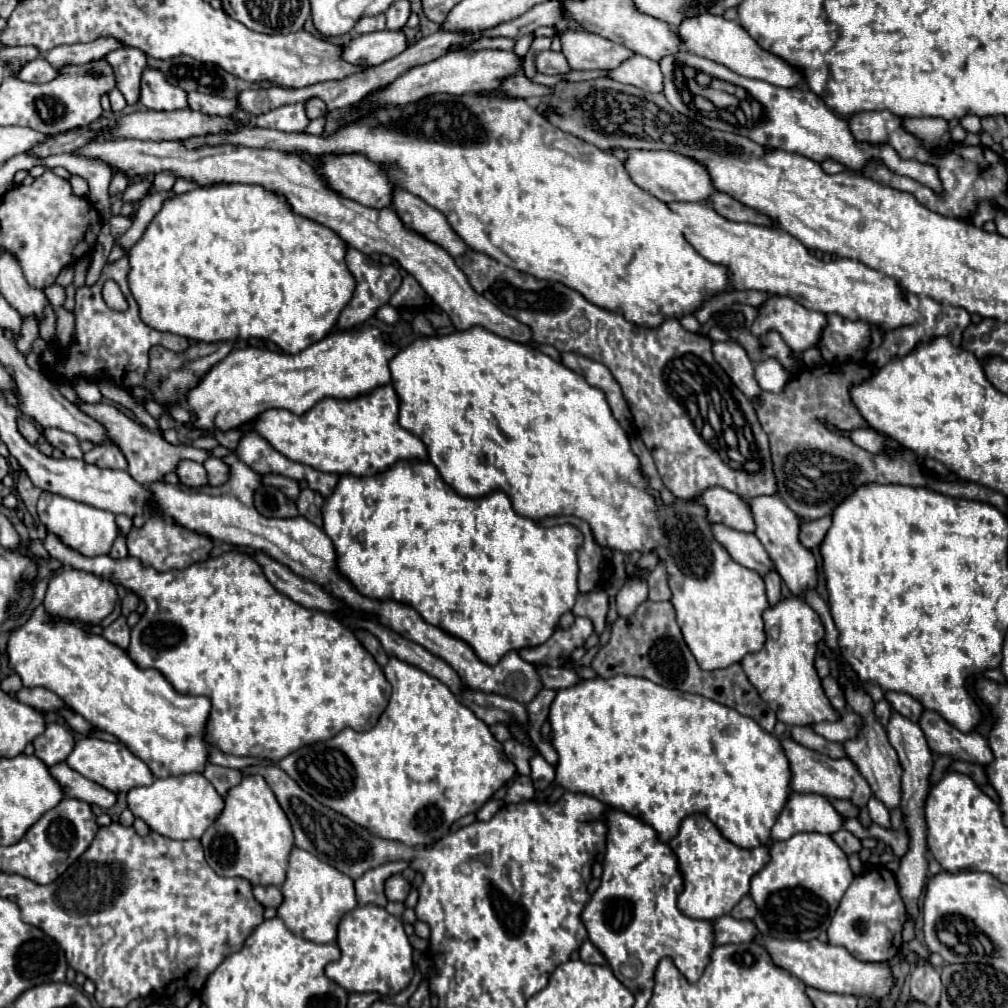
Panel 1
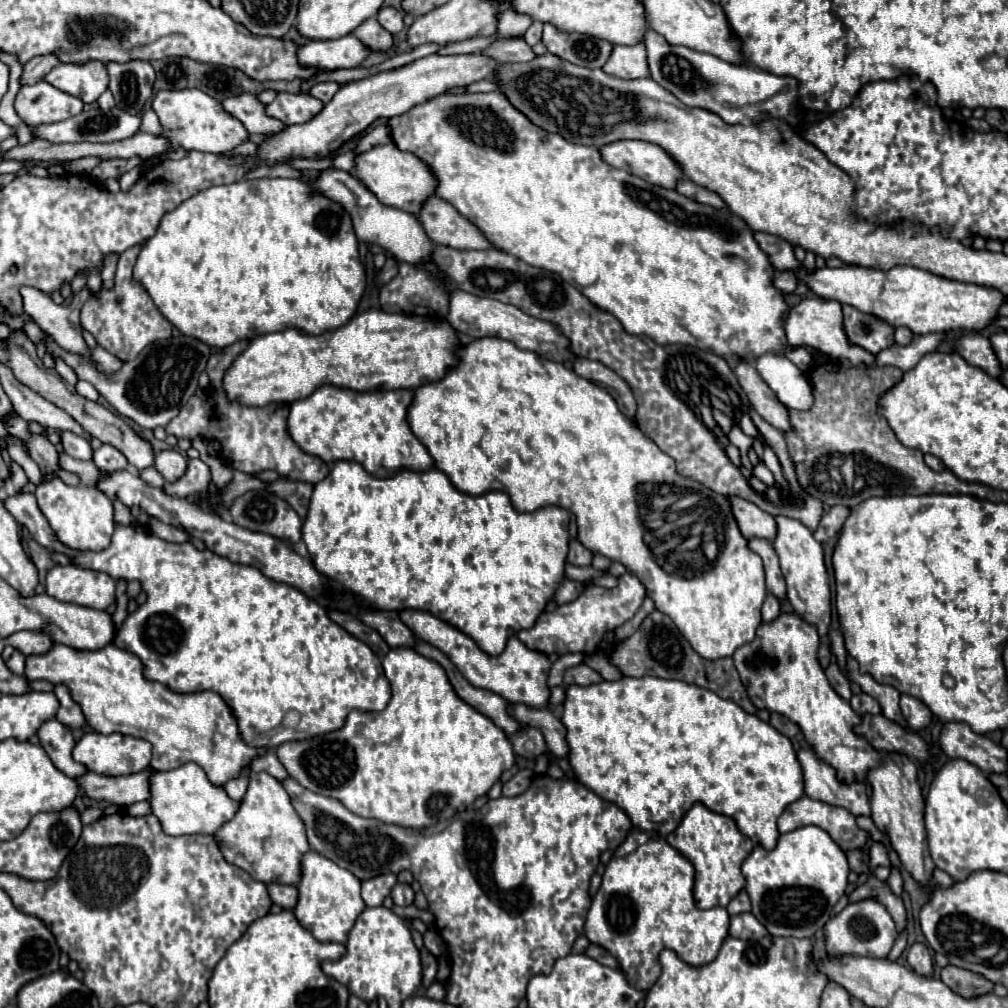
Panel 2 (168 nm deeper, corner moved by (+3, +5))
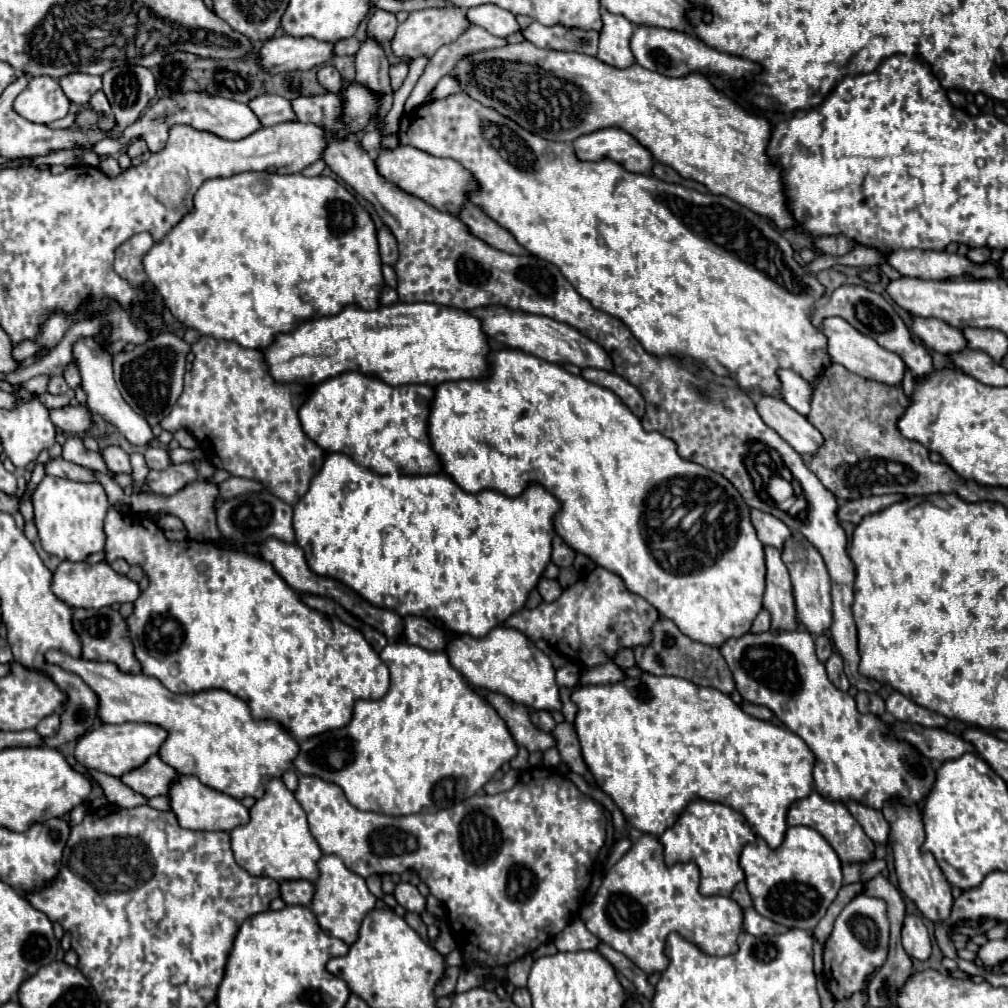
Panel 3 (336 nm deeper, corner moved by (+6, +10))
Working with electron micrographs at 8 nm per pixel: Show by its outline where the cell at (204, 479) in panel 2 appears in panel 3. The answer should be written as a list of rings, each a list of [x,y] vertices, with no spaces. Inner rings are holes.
[[[186,461],[180,465],[170,465],[164,471],[150,471],[146,481],[154,493],[174,495],[176,491],[180,491],[182,487],[186,487],[196,479],[198,479],[196,465],[192,461]]]

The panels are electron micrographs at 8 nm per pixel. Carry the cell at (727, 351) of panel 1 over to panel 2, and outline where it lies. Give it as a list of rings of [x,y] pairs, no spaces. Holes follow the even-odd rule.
[[[741,360],[733,364],[733,370],[759,416],[781,432],[793,432],[793,426],[789,422],[789,410],[775,398],[775,392],[765,384],[755,366],[747,360]]]

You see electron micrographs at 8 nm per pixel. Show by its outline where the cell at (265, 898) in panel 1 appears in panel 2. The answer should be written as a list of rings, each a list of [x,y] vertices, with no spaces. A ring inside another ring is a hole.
[[[269,884],[269,894],[271,894],[273,904],[287,908],[287,910],[295,908],[297,896],[299,896],[295,886],[283,886],[283,884]]]

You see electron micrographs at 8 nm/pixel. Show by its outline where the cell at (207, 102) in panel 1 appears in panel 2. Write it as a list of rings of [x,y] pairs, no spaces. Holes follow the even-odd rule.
[[[241,94],[239,98],[223,100],[223,108],[235,114],[251,134],[273,134],[285,128],[285,124],[265,114],[265,104],[255,94]]]

